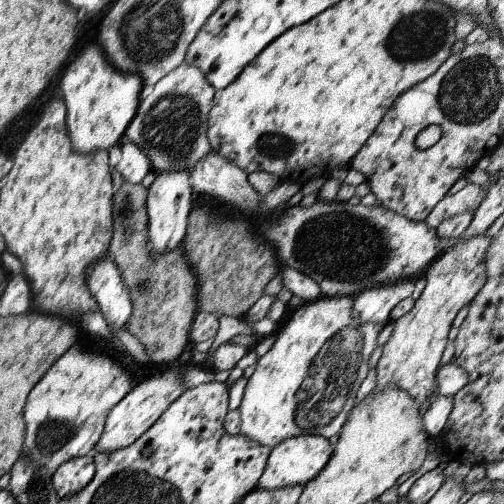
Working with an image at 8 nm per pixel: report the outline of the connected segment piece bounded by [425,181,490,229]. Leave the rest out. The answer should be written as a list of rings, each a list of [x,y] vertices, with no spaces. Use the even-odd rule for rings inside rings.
[[[490,181],[485,188],[481,188],[479,185],[469,183],[456,194],[446,195],[432,209],[432,212],[426,217],[425,223],[430,228],[436,229],[445,218],[452,218],[456,215],[476,210],[486,196],[489,184]]]

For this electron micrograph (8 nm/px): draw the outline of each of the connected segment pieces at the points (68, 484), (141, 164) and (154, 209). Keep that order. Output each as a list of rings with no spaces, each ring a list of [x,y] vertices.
[[[91,453],[63,462],[53,474],[53,487],[59,498],[70,496],[84,488],[96,472],[95,456]]]
[[[127,139],[121,143],[121,159],[116,168],[124,177],[124,181],[132,184],[141,183],[144,176],[153,170],[151,160],[143,148]]]
[[[185,168],[156,172],[155,180],[147,188],[147,191],[147,215],[149,216],[147,249],[162,254],[178,247],[185,237],[188,219],[193,210],[190,198],[193,193],[191,172]]]

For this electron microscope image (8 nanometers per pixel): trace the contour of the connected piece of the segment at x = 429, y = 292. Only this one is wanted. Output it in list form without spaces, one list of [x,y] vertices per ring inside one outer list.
[[[486,233],[458,241],[427,266],[423,275],[426,286],[422,294],[404,316],[395,320],[393,334],[384,345],[377,363],[377,386],[374,391],[382,390],[390,383],[398,384],[420,406],[434,393],[432,384],[440,368],[442,352],[448,346],[452,320],[472,302],[487,281],[485,256],[492,241]]]

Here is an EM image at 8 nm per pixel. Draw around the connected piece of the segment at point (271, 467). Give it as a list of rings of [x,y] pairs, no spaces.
[[[298,435],[284,439],[279,445],[271,449],[257,488],[274,490],[295,484],[304,486],[322,470],[323,466],[326,466],[332,451],[333,445],[322,435]]]

